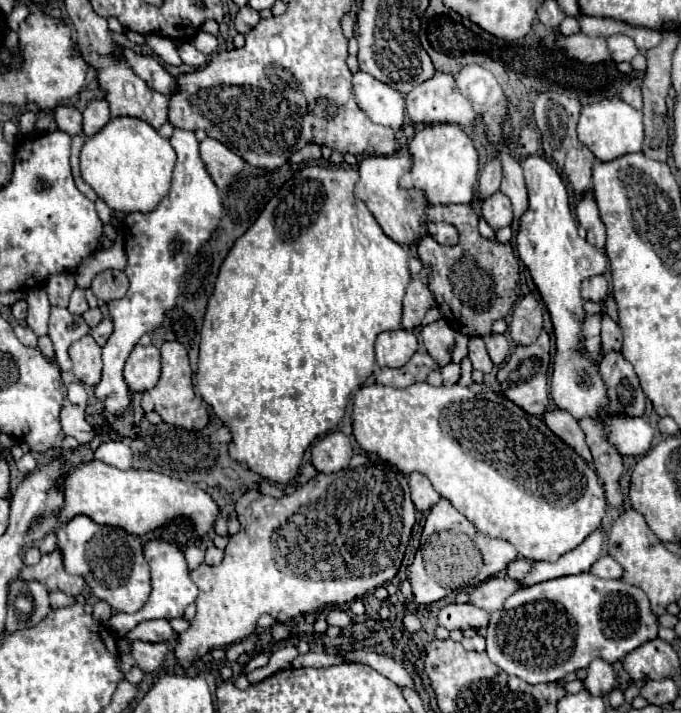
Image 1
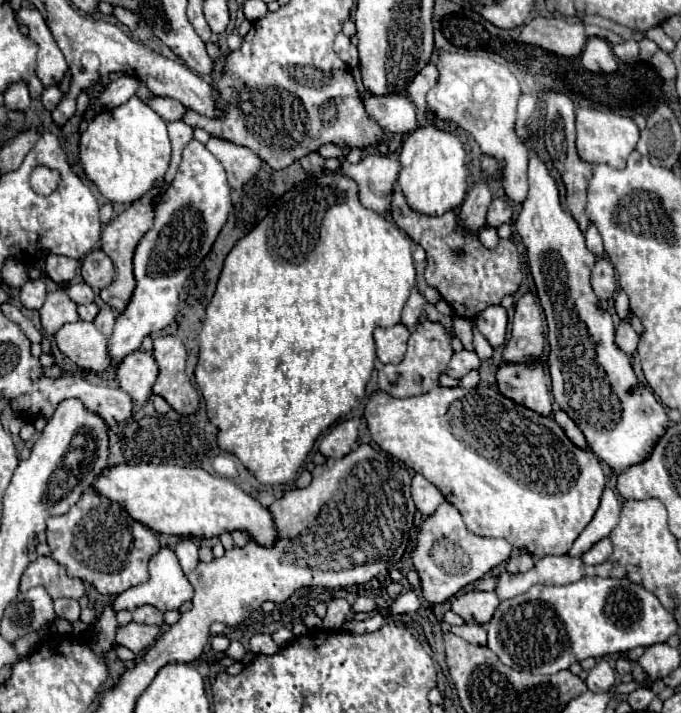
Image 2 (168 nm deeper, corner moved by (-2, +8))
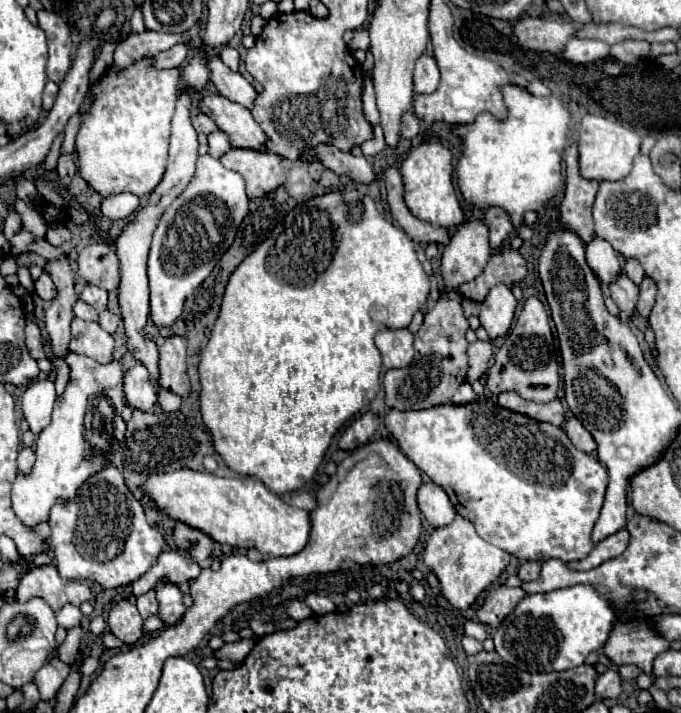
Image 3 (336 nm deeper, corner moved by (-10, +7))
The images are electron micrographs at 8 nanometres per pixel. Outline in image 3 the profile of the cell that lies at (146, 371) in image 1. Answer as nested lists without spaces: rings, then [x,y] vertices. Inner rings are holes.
[[[133,364],[127,370],[123,386],[125,386],[125,398],[133,408],[149,412],[157,404],[157,392],[149,382],[149,372],[143,364]]]

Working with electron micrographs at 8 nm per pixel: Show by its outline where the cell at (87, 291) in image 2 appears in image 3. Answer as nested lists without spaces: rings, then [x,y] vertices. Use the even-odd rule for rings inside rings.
[[[85,286],[85,290],[81,292],[81,300],[101,312],[107,308],[107,290],[97,288],[97,286]]]

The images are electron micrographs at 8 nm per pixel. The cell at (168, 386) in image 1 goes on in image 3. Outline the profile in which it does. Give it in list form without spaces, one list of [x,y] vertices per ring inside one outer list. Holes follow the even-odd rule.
[[[171,336],[159,348],[159,384],[165,390],[171,390],[179,396],[187,396],[191,390],[187,366],[185,366],[185,348],[187,342],[181,336]]]

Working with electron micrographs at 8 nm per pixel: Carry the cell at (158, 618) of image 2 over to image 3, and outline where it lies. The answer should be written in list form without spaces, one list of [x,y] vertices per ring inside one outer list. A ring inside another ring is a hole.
[[[149,590],[147,594],[137,598],[137,610],[141,614],[141,618],[149,618],[153,614],[157,614],[157,598],[155,598],[155,590]]]

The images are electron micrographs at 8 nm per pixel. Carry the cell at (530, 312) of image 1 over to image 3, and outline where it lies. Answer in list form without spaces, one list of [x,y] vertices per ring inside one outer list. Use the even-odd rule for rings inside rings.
[[[537,296],[525,300],[515,328],[509,330],[503,346],[497,350],[495,362],[487,374],[487,388],[491,390],[491,394],[513,390],[527,402],[551,402],[557,398],[559,360],[555,356],[549,314]]]

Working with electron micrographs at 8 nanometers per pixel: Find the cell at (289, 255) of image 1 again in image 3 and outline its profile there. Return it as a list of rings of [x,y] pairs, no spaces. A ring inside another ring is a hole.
[[[343,188],[323,196],[315,196],[305,204],[293,208],[285,216],[285,220],[279,226],[275,226],[271,236],[253,254],[249,254],[231,274],[219,318],[211,330],[209,344],[201,354],[199,362],[201,418],[205,428],[211,432],[213,448],[223,458],[225,466],[229,466],[237,474],[259,478],[273,494],[289,494],[303,488],[317,474],[317,468],[323,462],[323,456],[339,428],[345,422],[349,422],[357,412],[361,412],[361,408],[369,406],[379,390],[381,354],[377,352],[377,346],[373,342],[375,334],[383,328],[407,328],[413,314],[425,306],[427,296],[429,278],[421,262],[417,260],[411,238],[385,218],[369,196],[363,196],[355,188]]]

